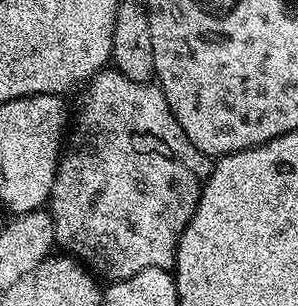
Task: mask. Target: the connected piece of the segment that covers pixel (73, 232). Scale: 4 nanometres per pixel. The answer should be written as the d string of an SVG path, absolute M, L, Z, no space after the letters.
M104 68L98 70L82 90L79 107L73 110L73 121L49 199L58 249L81 262L100 279L107 278L108 283L129 280L129 276L137 276L137 272L145 272L145 268L171 270L179 238L211 175L212 159L193 148L158 85L129 80L129 76L117 69Z

